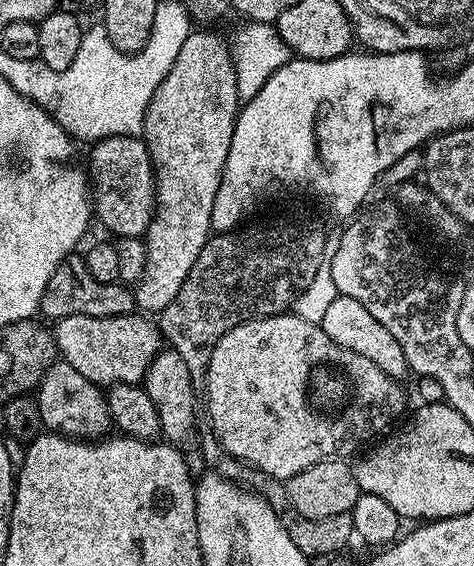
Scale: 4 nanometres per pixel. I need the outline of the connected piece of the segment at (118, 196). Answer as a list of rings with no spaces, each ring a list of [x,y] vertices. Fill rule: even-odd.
[[[108,137],[90,149],[93,150],[89,153],[87,172],[96,220],[101,220],[114,238],[144,238],[157,207],[157,180],[153,177],[153,160],[144,140],[141,137]]]

